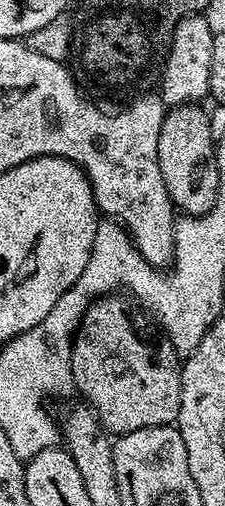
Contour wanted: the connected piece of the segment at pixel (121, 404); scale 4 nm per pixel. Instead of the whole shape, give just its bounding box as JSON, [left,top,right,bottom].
[72,296,182,436]

